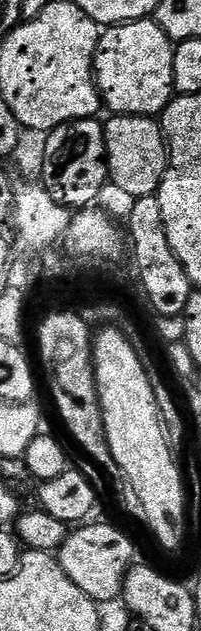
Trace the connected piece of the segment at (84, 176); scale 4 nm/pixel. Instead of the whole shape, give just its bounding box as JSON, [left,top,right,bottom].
[40,120,109,211]

